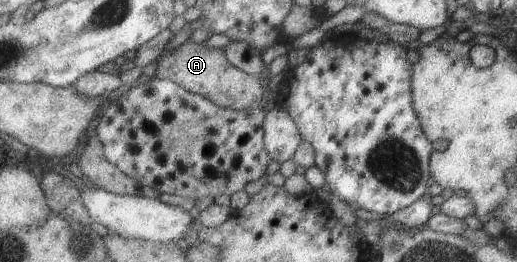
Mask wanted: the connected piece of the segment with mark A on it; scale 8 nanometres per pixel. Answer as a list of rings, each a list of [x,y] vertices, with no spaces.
[[[187,41],[177,49],[169,49],[161,59],[161,67],[157,71],[157,77],[162,80],[171,80],[183,86],[185,89],[199,93],[203,97],[209,98],[215,105],[225,107],[225,109],[235,109],[235,111],[245,111],[251,109],[253,105],[261,103],[263,91],[257,76],[245,75],[244,71],[233,67],[227,59],[223,48],[208,46],[206,41],[199,43]]]

